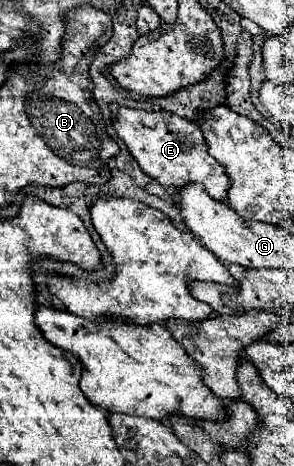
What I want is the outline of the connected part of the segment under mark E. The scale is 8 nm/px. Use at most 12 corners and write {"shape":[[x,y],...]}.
{"shape":[[111,106],[117,136],[161,186],[229,178],[197,122]]}

